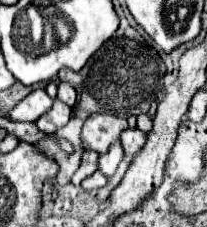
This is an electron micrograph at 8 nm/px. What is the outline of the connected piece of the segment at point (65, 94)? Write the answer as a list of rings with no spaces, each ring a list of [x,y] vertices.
[[[58,83],[58,99],[72,107],[76,103],[76,91],[74,91],[74,87],[70,83]]]

